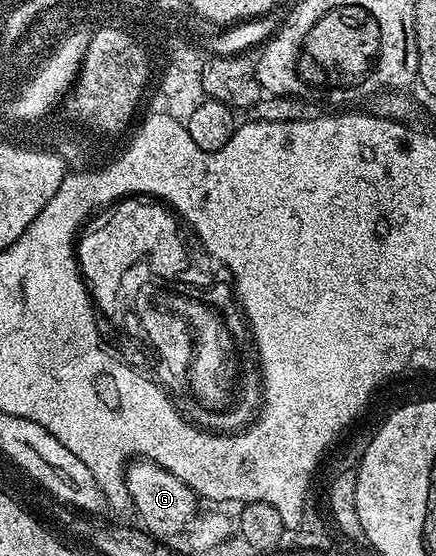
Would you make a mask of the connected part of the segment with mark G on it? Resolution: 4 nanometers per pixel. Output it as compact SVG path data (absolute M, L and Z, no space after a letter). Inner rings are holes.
M133 460L126 465L125 483L132 509L141 517L140 525L158 540L167 540L172 534L184 535L190 523L199 514L199 496L179 476L148 460Z

